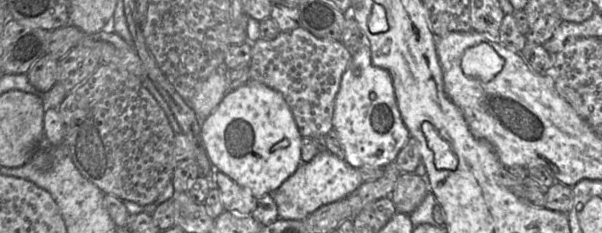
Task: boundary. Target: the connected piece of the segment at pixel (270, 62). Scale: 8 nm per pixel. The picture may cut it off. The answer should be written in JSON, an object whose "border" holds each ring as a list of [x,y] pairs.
{"border":[[[299,26],[291,31],[281,31],[273,40],[258,39],[252,43],[249,64],[249,81],[262,83],[285,98],[302,137],[326,135],[333,129],[333,112],[340,81],[350,60],[351,54],[341,41],[321,39]]]}

